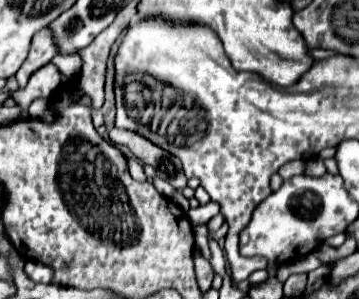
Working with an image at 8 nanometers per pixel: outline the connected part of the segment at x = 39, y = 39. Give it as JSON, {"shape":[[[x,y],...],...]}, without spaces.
{"shape":[[[44,27],[44,29],[40,29],[40,31],[34,35],[30,53],[28,53],[26,61],[22,63],[22,67],[18,69],[18,73],[16,73],[16,79],[18,79],[20,87],[26,85],[28,77],[30,77],[36,69],[40,69],[42,65],[50,63],[50,59],[52,59],[54,55],[58,55],[58,45],[56,45],[56,41],[54,41],[54,33],[52,33],[50,27]]]}

